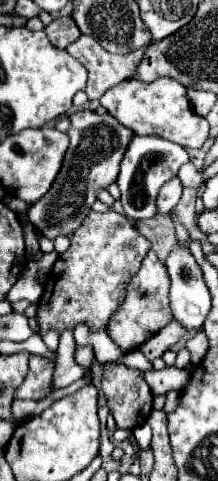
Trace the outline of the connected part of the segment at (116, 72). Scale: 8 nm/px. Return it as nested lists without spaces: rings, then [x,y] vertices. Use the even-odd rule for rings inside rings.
[[[80,36],[66,52],[88,70],[88,100],[100,100],[110,86],[134,78],[136,68],[144,58],[144,48],[138,48],[132,54],[110,54],[90,36]]]

